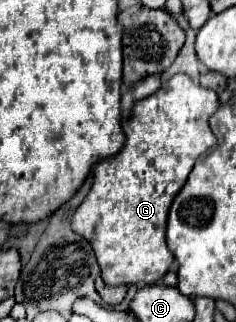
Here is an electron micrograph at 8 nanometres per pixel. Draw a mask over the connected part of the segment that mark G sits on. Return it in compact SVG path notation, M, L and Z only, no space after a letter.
M175 74L165 86L161 86L149 98L139 100L133 106L129 120L123 120L123 132L127 142L123 150L111 158L97 164L93 172L93 184L81 206L71 218L71 228L81 234L91 246L101 266L101 278L109 286L117 284L157 284L163 280L165 272L171 268L175 256L171 254L165 232L167 232L167 212L173 198L187 182L187 176L195 160L215 146L215 136L207 124L211 114L219 108L219 98L213 90L195 84L185 74Z

